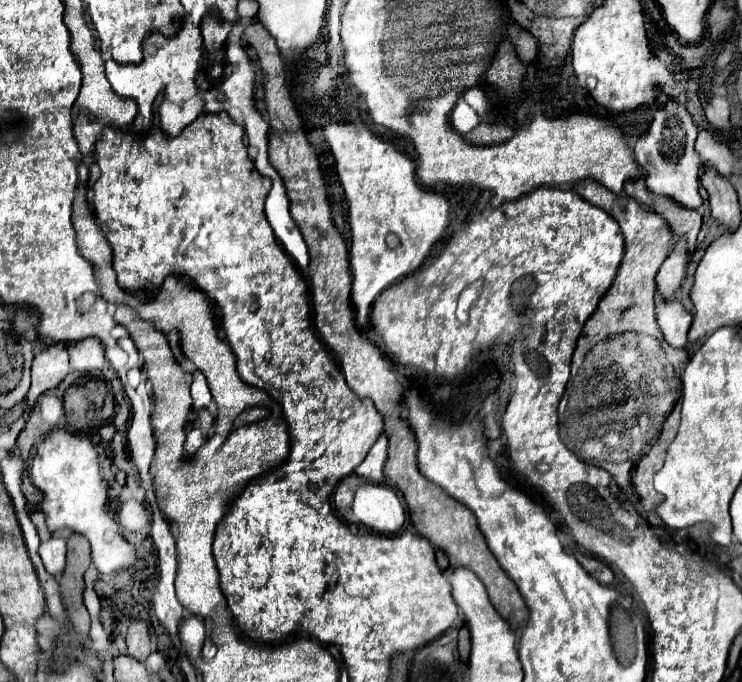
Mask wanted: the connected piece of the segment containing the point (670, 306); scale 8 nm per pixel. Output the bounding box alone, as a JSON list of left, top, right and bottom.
[656,299,692,347]

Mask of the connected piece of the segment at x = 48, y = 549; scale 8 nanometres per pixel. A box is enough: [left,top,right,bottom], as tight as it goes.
[40,537,66,579]

